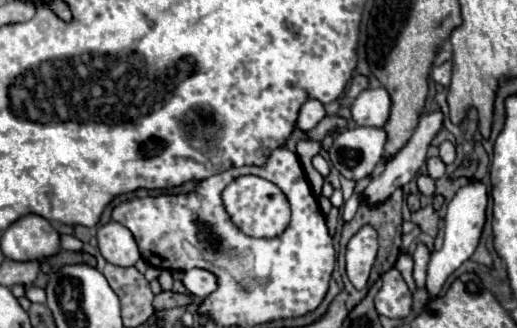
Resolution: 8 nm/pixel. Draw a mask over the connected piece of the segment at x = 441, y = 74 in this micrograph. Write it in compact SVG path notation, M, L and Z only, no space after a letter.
M445 62L445 64L433 68L431 78L433 78L437 84L449 88L449 84L451 84L451 74L453 74L453 66L451 66L451 62Z

